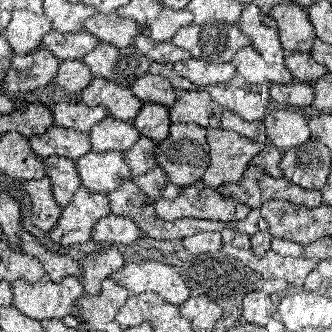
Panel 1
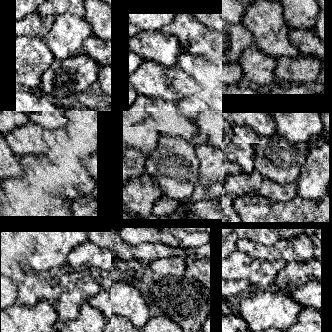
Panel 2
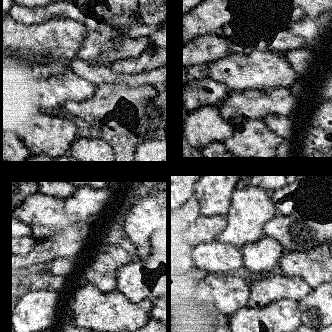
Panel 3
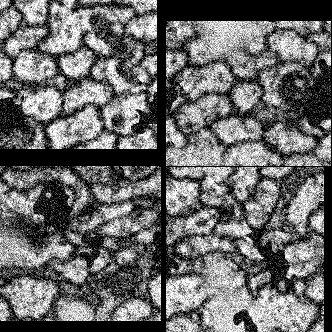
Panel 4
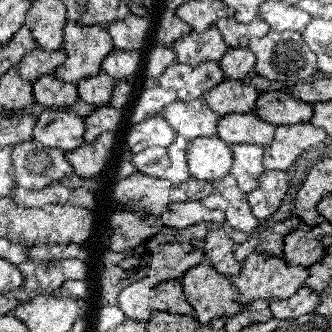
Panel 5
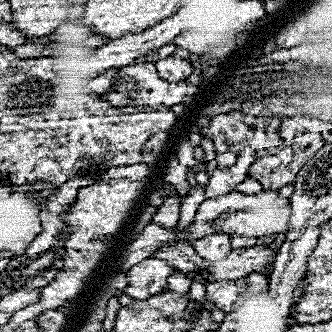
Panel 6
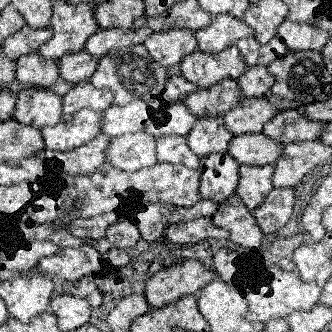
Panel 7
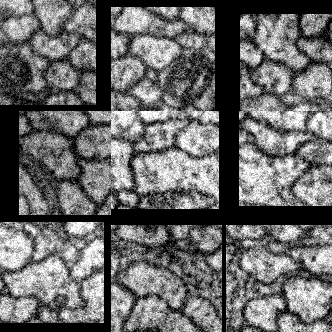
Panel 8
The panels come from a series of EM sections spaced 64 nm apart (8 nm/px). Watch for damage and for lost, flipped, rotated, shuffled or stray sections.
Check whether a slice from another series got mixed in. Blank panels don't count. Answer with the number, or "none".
6

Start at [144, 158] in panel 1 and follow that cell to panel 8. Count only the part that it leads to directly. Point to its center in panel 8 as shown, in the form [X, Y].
[157, 136]

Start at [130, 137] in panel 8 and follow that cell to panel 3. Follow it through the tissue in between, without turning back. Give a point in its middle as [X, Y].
[254, 141]

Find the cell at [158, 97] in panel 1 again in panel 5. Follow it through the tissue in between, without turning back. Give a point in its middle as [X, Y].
[153, 101]

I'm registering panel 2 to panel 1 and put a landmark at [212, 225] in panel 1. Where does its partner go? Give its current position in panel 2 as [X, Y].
[175, 249]

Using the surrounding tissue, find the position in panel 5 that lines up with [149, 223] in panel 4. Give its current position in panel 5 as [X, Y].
[116, 234]

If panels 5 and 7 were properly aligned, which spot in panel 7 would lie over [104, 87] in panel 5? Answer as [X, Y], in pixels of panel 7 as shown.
[86, 67]

